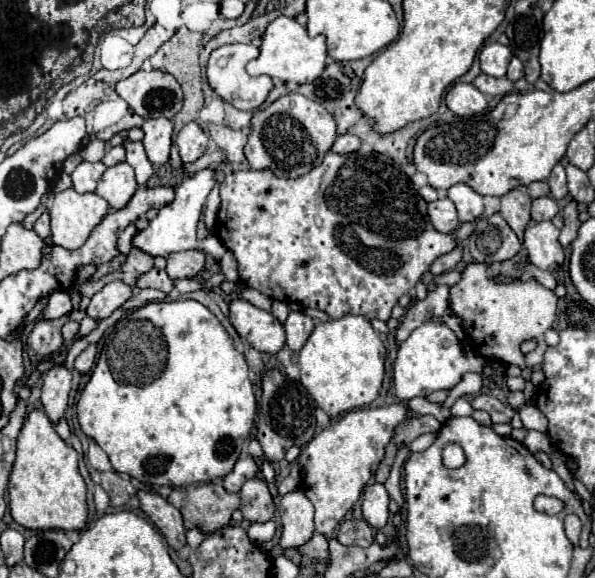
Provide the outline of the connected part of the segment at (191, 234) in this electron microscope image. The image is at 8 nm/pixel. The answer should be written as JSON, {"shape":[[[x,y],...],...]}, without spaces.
{"shape":[[[206,168],[206,170],[200,170],[196,172],[192,178],[188,178],[186,182],[178,184],[176,188],[176,198],[158,210],[158,216],[154,220],[150,220],[150,224],[136,232],[136,236],[132,238],[132,246],[142,250],[144,254],[156,258],[156,256],[162,256],[162,258],[168,258],[170,254],[174,252],[184,252],[184,250],[192,250],[198,246],[198,238],[196,238],[196,226],[198,226],[198,220],[200,220],[200,214],[202,214],[202,206],[210,194],[214,186],[214,170]]]}

